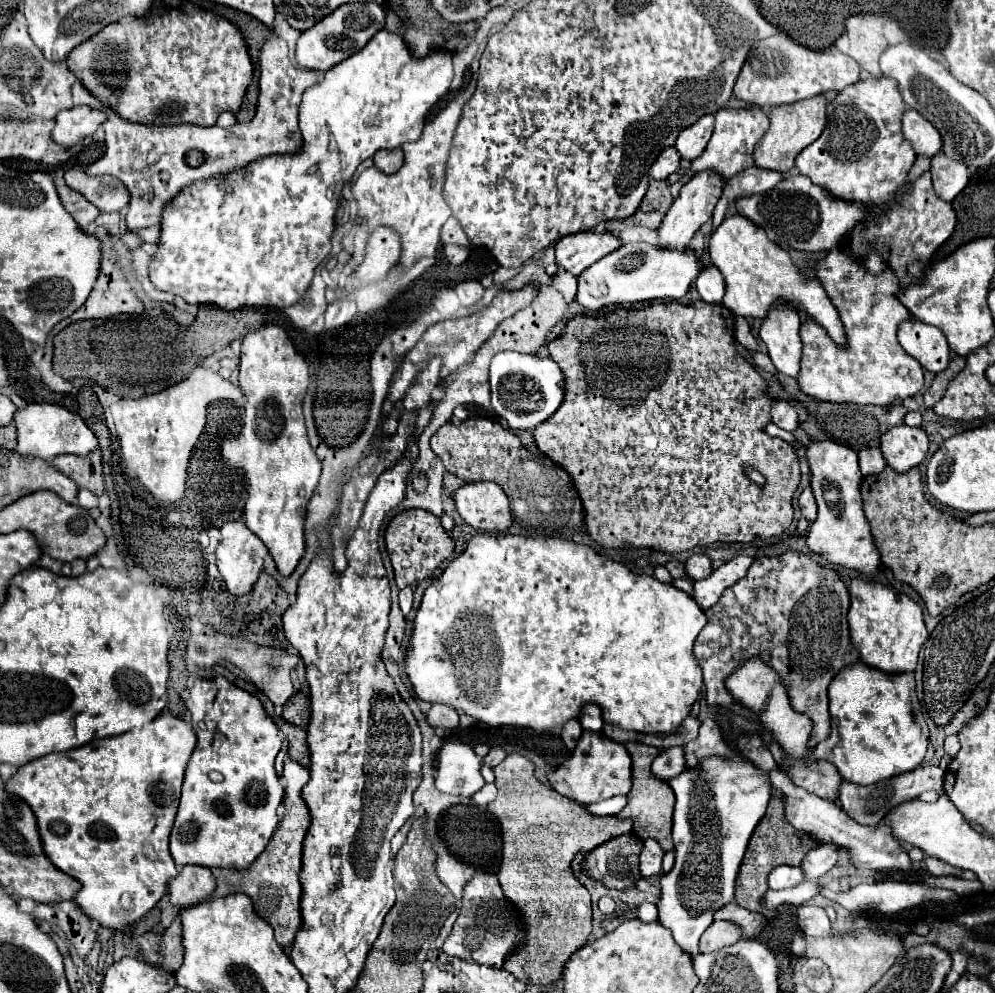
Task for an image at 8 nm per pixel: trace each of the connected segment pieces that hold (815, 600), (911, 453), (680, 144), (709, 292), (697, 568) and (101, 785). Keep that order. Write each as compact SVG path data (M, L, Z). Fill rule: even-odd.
M789 550L777 558L757 558L753 560L751 568L747 570L747 576L737 580L733 586L729 586L719 602L705 610L707 614L707 626L699 634L695 642L695 654L699 660L699 666L703 670L705 680L705 694L709 704L717 704L723 708L739 710L741 716L747 716L753 720L753 716L735 706L729 692L725 690L723 680L733 672L735 666L741 664L743 658L749 658L753 654L759 654L777 670L781 676L791 704L797 712L807 714L813 720L813 734L811 734L811 746L825 740L829 736L829 708L827 708L827 686L831 678L841 670L843 666L859 660L859 652L855 650L851 636L849 636L849 624L847 624L847 610L849 610L849 592L847 586L841 582L839 574L831 568L825 568L811 560L807 554Z
M895 426L885 436L881 436L881 452L887 464L897 472L907 472L921 464L929 452L929 436L923 428Z
M705 114L705 118L697 120L693 126L685 128L685 130L677 136L675 148L677 148L679 154L681 154L683 158L687 158L687 160L697 158L697 156L705 150L709 138L711 138L711 134L713 134L713 128L715 128L715 116L713 116L713 114Z
M707 266L701 270L697 282L697 292L705 302L711 304L721 304L723 296L725 296L725 278L719 274L719 270L715 266Z
M693 554L685 562L685 572L691 580L701 580L711 574L711 560L705 554Z
M165 712L141 730L93 740L69 752L55 752L39 758L25 768L21 766L5 784L11 794L17 794L33 808L47 858L59 870L83 884L75 902L101 926L123 930L127 924L137 922L169 890L169 880L179 874L169 854L169 834L179 806L185 768L195 750L195 742L197 738L191 724ZM147 846L151 846L155 854L145 854Z

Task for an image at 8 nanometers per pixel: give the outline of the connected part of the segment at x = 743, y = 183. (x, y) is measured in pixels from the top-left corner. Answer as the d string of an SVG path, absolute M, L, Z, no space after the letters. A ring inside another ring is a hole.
M753 166L749 170L743 170L741 174L737 174L735 178L727 180L729 184L723 190L721 200L715 206L715 214L713 214L713 226L719 226L719 222L723 222L725 212L727 212L727 204L733 198L739 198L741 194L749 196L749 194L759 194L759 192L767 192L771 188L775 188L781 180L785 178L783 172L777 170L765 170L759 166Z

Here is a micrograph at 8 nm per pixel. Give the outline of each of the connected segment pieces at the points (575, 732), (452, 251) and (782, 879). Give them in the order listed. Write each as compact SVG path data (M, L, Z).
M571 718L571 720L565 722L563 732L561 732L561 738L563 738L563 742L565 742L565 746L567 746L569 750L573 750L573 746L577 744L581 732L583 732L583 728L581 728L581 724L579 724L577 718Z
M445 244L443 252L445 252L445 258L447 258L451 264L461 264L461 262L465 262L465 258L467 258L467 254L469 254L467 246L461 246L461 244Z
M777 866L767 878L769 890L793 888L793 886L799 886L803 880L805 880L805 874L799 866Z

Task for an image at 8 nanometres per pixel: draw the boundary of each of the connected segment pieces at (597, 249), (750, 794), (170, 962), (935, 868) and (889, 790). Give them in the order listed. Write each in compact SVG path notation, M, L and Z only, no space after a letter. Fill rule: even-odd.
M577 232L577 234L567 234L555 244L555 256L557 264L571 272L573 276L579 276L581 270L587 266L595 264L609 252L617 250L621 246L621 238L611 234L611 232Z
M717 714L715 722L721 728L723 742L731 750L731 756L727 754L713 754L707 758L701 758L699 766L683 770L679 776L671 778L669 784L677 796L675 802L675 814L673 814L673 842L675 842L675 866L669 874L661 878L661 898L657 902L659 906L659 922L673 932L675 942L695 956L699 952L699 938L713 922L713 914L719 906L733 900L735 892L735 878L743 860L743 854L747 850L749 838L759 824L759 820L765 816L767 804L771 800L771 780L769 774L759 770L757 764L743 754L739 748L739 730L731 722L729 716Z
M175 916L175 920L169 924L169 928L163 934L163 944L161 952L165 956L165 962L161 964L163 970L175 974L181 964L183 964L183 926L181 926L181 916Z
M925 858L925 866L933 876L957 876L957 878L965 878L965 880L977 878L973 872L965 872L965 870L955 868L951 864L945 864L943 860L937 860L937 858Z
M919 766L915 770L911 770L909 774L897 774L893 778L887 778L885 782L877 782L873 786L857 786L851 782L843 782L841 790L839 790L839 800L841 800L841 808L859 824L865 826L875 826L881 822L881 818L885 816L887 810L891 810L893 806L917 798L921 792L925 790L935 790L941 792L943 790L943 780L945 780L945 772L939 766ZM871 812L881 812L881 814L871 814Z

